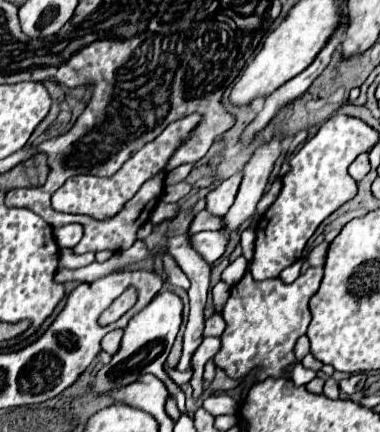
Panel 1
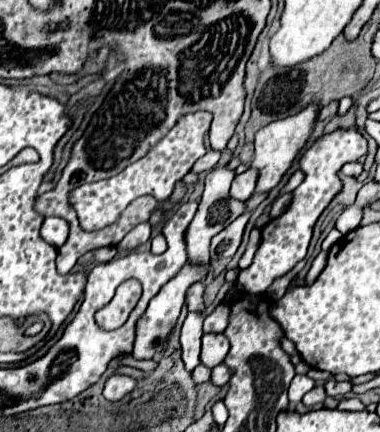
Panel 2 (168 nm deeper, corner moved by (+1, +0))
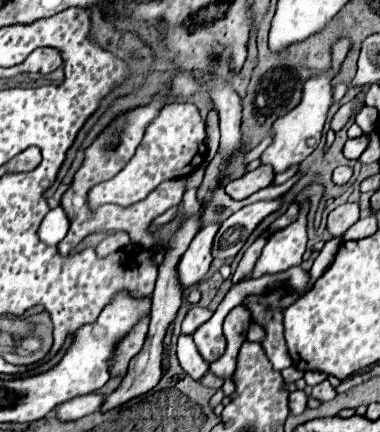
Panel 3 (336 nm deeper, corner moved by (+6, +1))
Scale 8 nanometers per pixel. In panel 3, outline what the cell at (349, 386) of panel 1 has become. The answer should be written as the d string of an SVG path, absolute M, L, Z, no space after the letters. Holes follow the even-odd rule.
M322 381L320 385L316 385L312 389L312 397L318 399L318 401L330 401L332 397L336 397L336 391L334 391L334 387L328 381Z

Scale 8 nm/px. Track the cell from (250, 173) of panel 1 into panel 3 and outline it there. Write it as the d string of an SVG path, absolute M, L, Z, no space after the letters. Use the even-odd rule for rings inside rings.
M340 37L332 45L332 63L330 63L330 69L324 71L324 73L320 73L320 75L310 77L304 83L302 101L292 111L288 111L280 119L276 119L276 123L272 125L272 129L274 129L274 143L262 153L262 163L270 163L276 169L276 173L286 171L290 165L296 165L296 163L304 161L318 147L318 143L322 139L322 129L324 129L324 123L326 123L328 109L332 105L332 83L330 81L338 75L340 65L346 59L346 55L348 55L350 49L352 49L352 43L346 37Z

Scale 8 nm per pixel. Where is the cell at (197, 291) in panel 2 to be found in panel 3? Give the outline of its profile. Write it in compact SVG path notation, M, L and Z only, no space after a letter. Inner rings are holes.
M194 305L194 307L188 311L188 315L186 315L184 323L182 323L182 333L184 333L184 335L192 335L192 333L194 333L200 325L204 325L210 317L212 317L212 311Z

